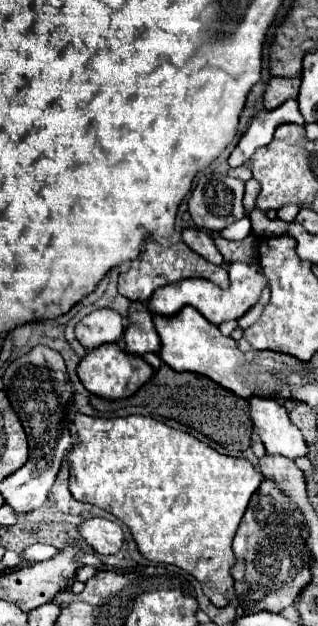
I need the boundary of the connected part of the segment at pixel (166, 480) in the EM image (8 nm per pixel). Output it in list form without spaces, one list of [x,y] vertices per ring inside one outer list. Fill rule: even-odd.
[[[76,413],[74,425],[80,441],[66,457],[70,465],[70,493],[74,499],[118,517],[128,525],[142,557],[188,571],[198,579],[204,595],[216,607],[226,607],[236,597],[234,579],[230,577],[234,563],[232,539],[252,493],[264,479],[258,469],[246,459],[220,455],[200,439],[142,415],[102,419]]]

